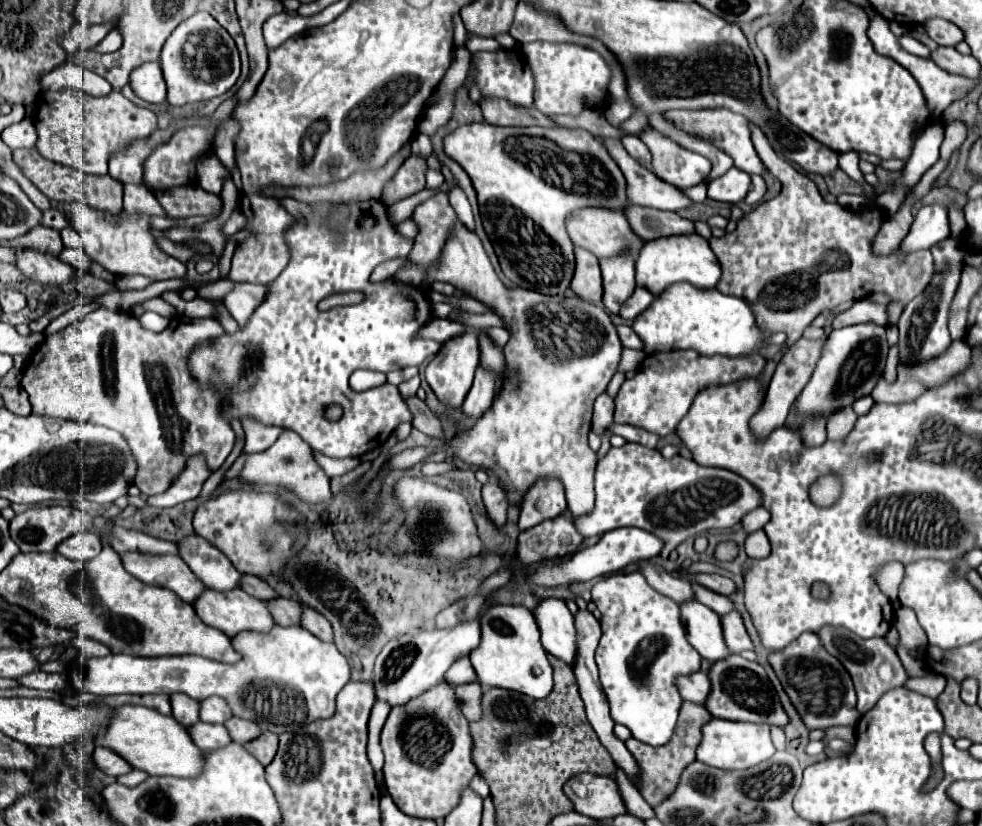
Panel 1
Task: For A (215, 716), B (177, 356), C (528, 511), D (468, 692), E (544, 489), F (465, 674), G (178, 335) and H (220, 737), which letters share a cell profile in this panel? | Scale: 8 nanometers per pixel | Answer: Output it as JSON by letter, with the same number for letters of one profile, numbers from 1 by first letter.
{"A":1,"B":2,"C":3,"D":4,"E":3,"F":5,"G":2,"H":6}

